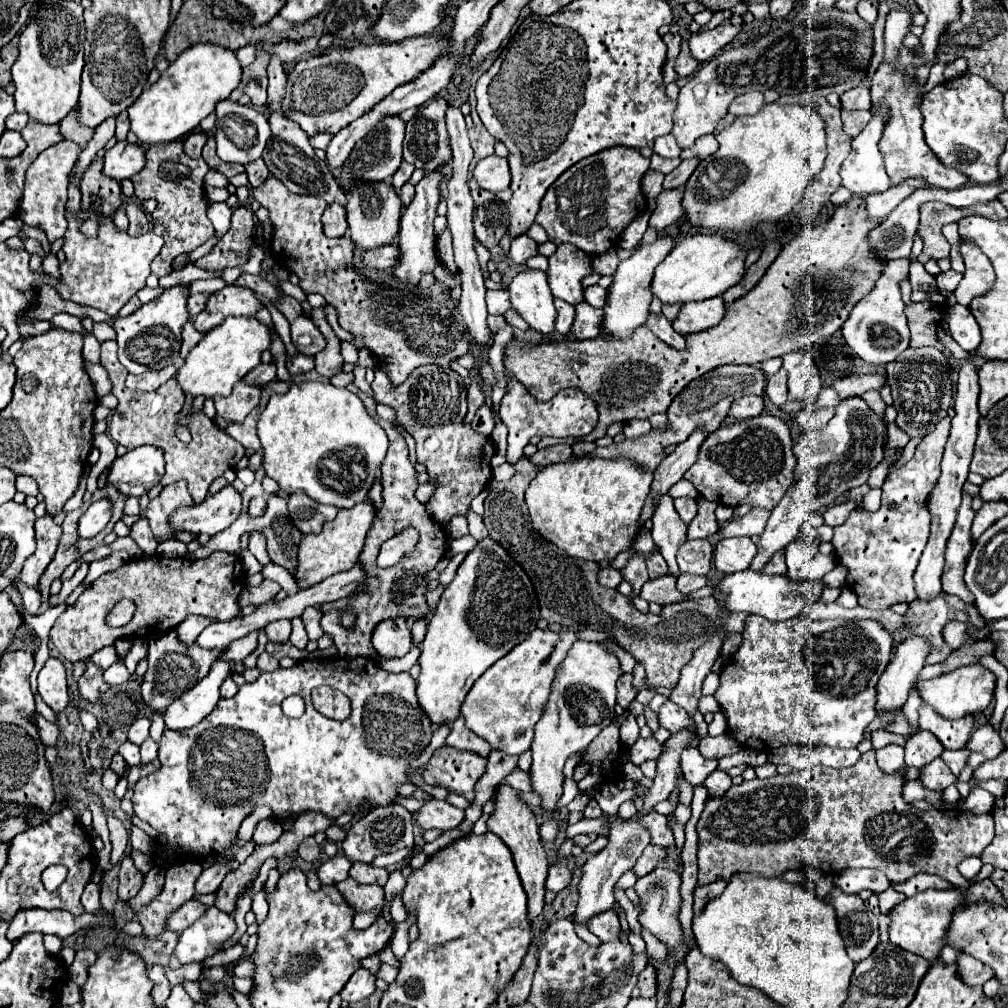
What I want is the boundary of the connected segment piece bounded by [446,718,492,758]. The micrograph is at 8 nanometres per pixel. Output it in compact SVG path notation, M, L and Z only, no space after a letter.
M458 718L458 720L452 724L452 730L450 730L448 738L446 738L446 744L448 744L448 746L454 746L454 748L458 748L458 750L476 752L476 754L480 754L480 756L484 756L484 758L486 758L488 752L492 750L490 744L488 744L484 738L476 736L472 730L466 728L466 724L464 724L462 718Z

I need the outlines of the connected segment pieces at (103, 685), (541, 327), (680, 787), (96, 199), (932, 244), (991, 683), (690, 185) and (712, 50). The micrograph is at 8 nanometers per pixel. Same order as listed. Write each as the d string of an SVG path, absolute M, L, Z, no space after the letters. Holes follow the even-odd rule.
M84 658L84 662L86 662L86 670L78 680L78 688L86 700L96 702L100 698L100 694L106 692L110 686L108 686L108 682L104 682L104 678L102 678L104 670L100 666L92 664L90 658Z
M540 270L520 272L508 286L508 292L510 308L518 312L532 330L544 334L554 332L556 308L544 272Z
M680 774L678 780L676 780L676 792L678 792L678 800L682 804L690 804L692 802L692 790L694 790L694 786L688 784L686 780L682 780L682 774Z
M96 158L90 168L84 172L80 190L82 190L82 206L90 210L90 216L106 214L112 216L122 204L122 190L114 178L102 174L102 158Z
M924 202L920 206L918 234L922 236L924 252L930 258L936 258L936 254L938 254L938 260L948 258L950 244L942 236L942 228L950 222L958 222L960 218L964 218L964 212L966 212L966 208L952 208L942 202ZM934 250L938 250L938 252L934 252Z
M980 664L962 666L962 668L956 668L956 670L948 672L948 674L942 674L938 678L924 680L924 682L918 684L920 698L926 704L930 704L934 710L938 710L938 714L942 714L948 720L962 718L964 714L984 712L986 706L990 704L992 696L994 696L994 688L996 688L996 676L988 668L984 668Z
M764 104L752 116L738 116L716 136L716 140L720 144L718 152L700 160L698 168L684 186L686 194L682 200L690 224L702 226L706 232L728 230L732 234L738 234L748 232L764 220L780 220L802 200L806 186L822 170L822 164L826 160L824 120L816 108L802 104Z
M724 22L720 26L716 26L710 32L698 32L690 36L690 50L692 56L698 58L700 62L708 62L710 58L714 58L726 44L730 44L736 34L740 32L740 26L732 26L730 22Z

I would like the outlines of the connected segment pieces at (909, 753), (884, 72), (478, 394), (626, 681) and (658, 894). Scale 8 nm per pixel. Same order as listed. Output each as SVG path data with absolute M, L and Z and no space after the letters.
M922 730L910 736L904 748L906 748L906 766L914 766L914 768L924 768L944 752L942 744L938 744L938 740L930 736L930 732L922 732Z
M880 64L872 76L872 86L870 86L872 102L876 104L878 100L886 100L886 104L890 104L890 110L892 110L890 122L886 124L884 136L878 144L882 156L884 156L886 174L890 176L892 184L898 184L910 176L922 176L928 182L928 186L936 186L936 188L944 188L944 190L954 190L954 188L972 184L972 180L966 174L962 174L956 168L944 166L936 158L936 154L928 148L928 144L924 140L924 132L922 132L922 112L918 108L920 90L922 90L922 86L916 84L914 76L910 76L910 74L904 76L886 64Z
M472 382L470 388L468 388L468 414L466 414L464 420L466 420L466 422L472 422L476 410L478 410L482 404L484 404L484 390L482 390L480 384Z
M622 674L622 678L618 680L618 698L616 702L628 710L630 702L636 698L636 690L632 688L632 674Z
M662 866L654 868L650 874L646 874L644 878L638 878L636 882L636 892L640 896L640 902L642 902L642 916L640 916L640 924L650 930L656 938L660 938L668 948L674 948L672 954L676 960L680 958L686 958L688 950L684 948L684 934L682 934L682 928L680 928L680 922L678 922L678 912L680 912L680 906L682 906L682 896L680 896L680 874L672 872L672 870L666 870Z

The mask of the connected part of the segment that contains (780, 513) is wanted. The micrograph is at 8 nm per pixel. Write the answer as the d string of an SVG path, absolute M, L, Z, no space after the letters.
M854 396L836 406L836 414L824 430L800 434L793 451L797 458L794 484L788 488L778 506L770 512L766 528L756 542L758 552L750 564L752 570L762 570L778 550L782 550L788 542L796 538L798 528L808 512L826 510L846 490L862 486L868 480L870 470L884 458L884 432L886 424L878 420L878 416L874 416L874 412L870 412L870 408L866 408L866 404L862 404L858 396Z

